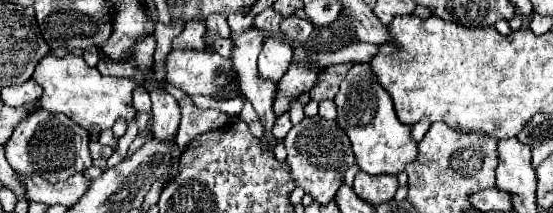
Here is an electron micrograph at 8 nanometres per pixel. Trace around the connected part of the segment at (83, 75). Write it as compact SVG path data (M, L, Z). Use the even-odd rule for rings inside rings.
M55 53L45 55L35 67L31 79L43 87L41 95L43 109L53 113L63 113L83 129L89 129L91 125L97 125L101 129L111 129L117 117L123 117L127 121L135 117L131 93L137 87L137 83L131 79L103 77L95 67L89 67L83 61L83 57L75 53L67 53L65 57L55 57Z

